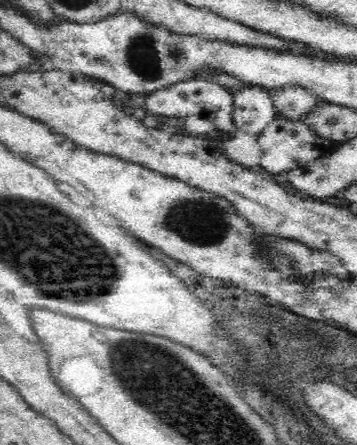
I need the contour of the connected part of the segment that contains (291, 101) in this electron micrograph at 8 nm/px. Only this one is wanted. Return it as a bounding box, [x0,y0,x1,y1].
[270,86,320,120]

